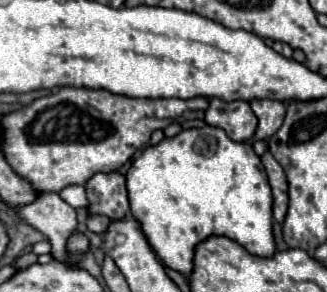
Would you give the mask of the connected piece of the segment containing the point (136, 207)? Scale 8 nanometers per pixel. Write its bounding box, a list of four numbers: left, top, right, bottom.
[125,125,275,275]

